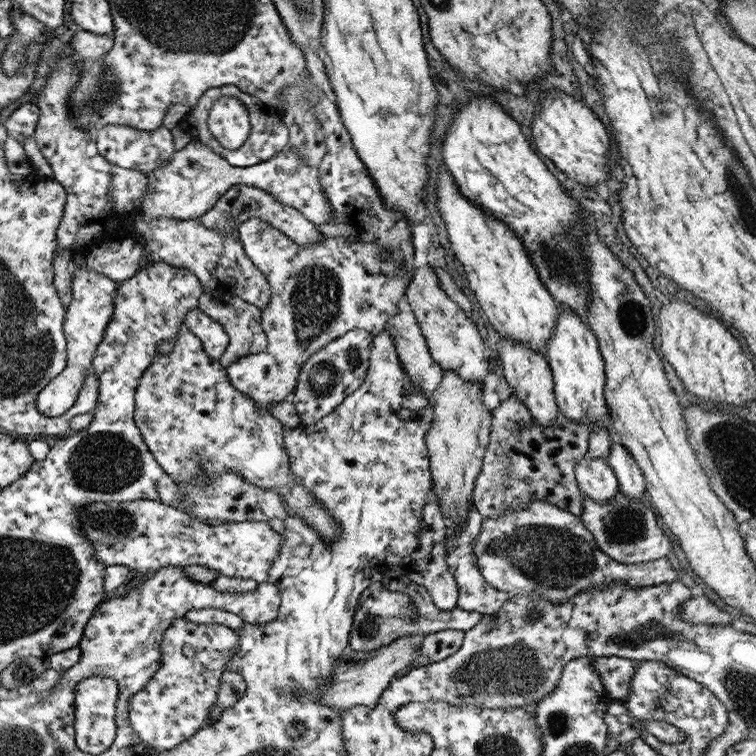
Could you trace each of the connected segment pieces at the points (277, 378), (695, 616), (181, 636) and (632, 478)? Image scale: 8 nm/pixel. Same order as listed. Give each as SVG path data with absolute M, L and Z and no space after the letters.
M250 218L248 222L239 224L238 233L245 254L266 275L271 286L271 301L262 311L261 321L268 344L266 350L258 354L235 359L226 370L236 390L250 397L262 412L270 413L274 403L284 400L288 393L293 392L302 365L329 342L354 329L367 330L374 336L382 332L390 318L399 314L396 304L402 302L412 272L390 254L386 257L375 242L364 243L360 240L350 244L341 238L332 238L324 240L322 244L298 246L260 218Z
M706 595L689 598L681 606L681 614L689 623L702 623L705 625L733 625L733 615L716 607Z
M184 616L176 618L174 624L164 631L160 645L160 667L146 687L130 699L128 722L134 734L142 739L148 753L153 748L157 752L170 750L204 727L209 712L216 703L216 693L220 687L220 677L227 672L228 661L239 648L239 634L228 626L218 624L194 624Z
M617 438L612 442L610 455L606 460L616 475L619 492L625 494L626 498L642 500L646 491L643 472Z

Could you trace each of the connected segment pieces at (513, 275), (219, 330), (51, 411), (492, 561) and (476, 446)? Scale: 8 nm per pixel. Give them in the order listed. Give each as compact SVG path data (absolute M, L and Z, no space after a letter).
M441 168L436 206L446 224L450 248L461 262L470 290L501 338L521 342L532 352L544 352L558 319L558 305L546 290L522 241L506 223L486 215L480 206L462 197L452 174Z
M196 307L188 311L185 322L189 331L199 338L206 354L213 360L219 360L229 343L225 327Z
M74 266L72 279L73 299L65 308L63 329L67 340L67 361L65 369L54 377L37 396L37 409L42 414L54 418L70 410L83 387L86 372L91 371L92 359L98 343L102 340L106 325L114 316L114 301L117 299L119 281L107 278L90 270L87 266Z
M535 499L519 508L509 506L500 518L484 518L481 533L475 540L474 554L482 576L494 588L511 596L524 596L532 592L546 594L545 603L554 606L556 602L574 598L593 586L605 588L611 582L623 582L626 586L656 586L676 581L677 578L676 571L666 556L638 564L622 564L612 560L598 548L594 535L584 526L579 515L560 510L554 503L546 502L545 499Z
M446 370L436 390L429 396L434 414L425 441L430 454L433 491L447 523L447 535L450 528L455 528L471 509L475 478L490 440L492 413L482 403L482 389L482 382L469 382L454 371Z

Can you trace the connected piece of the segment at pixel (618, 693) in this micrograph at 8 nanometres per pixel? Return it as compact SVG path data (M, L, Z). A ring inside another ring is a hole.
M616 656L596 657L592 667L600 675L600 681L612 701L628 700L632 692L630 691L632 676L636 672L636 666L632 660Z

